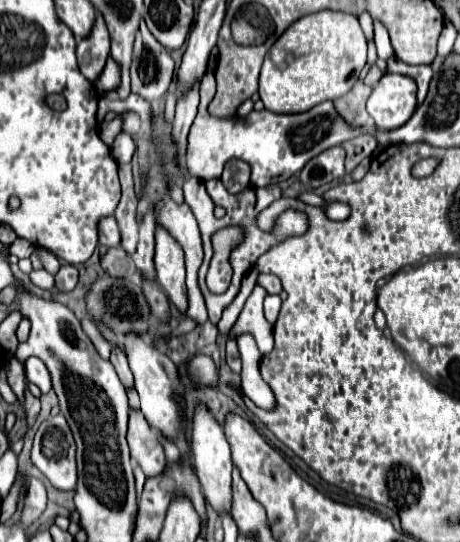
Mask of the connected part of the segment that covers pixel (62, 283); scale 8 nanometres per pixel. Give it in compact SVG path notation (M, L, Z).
M63 265L55 275L55 285L59 291L71 291L77 285L77 269L73 265Z

